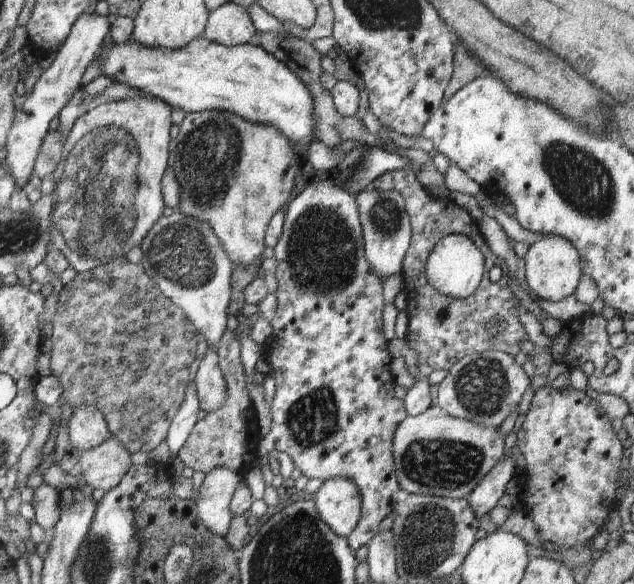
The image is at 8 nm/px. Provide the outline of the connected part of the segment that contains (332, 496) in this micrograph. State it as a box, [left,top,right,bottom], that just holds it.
[315,476,361,537]

